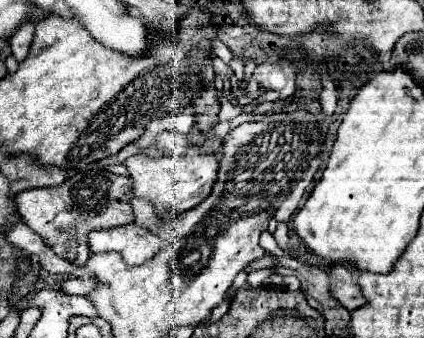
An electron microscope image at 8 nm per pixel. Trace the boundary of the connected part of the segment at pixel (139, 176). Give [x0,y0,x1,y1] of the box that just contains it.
[125,153,219,217]

